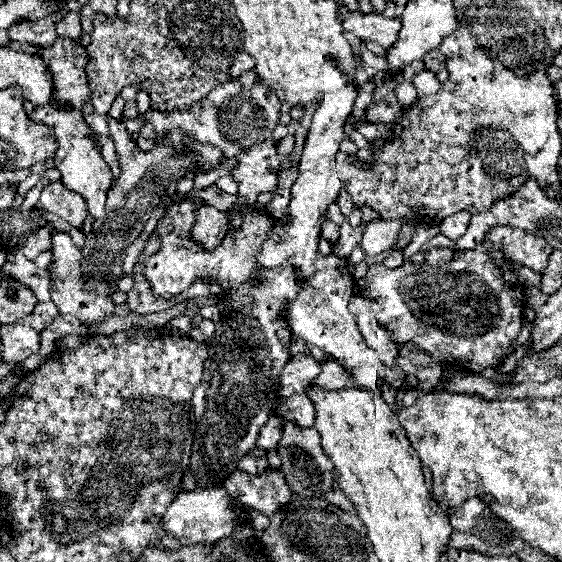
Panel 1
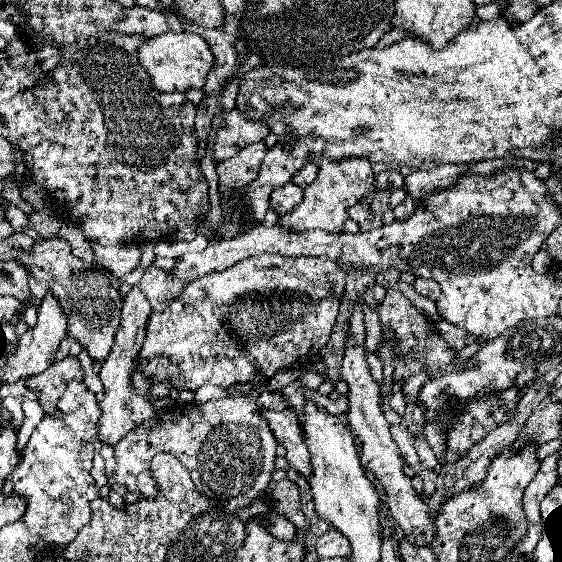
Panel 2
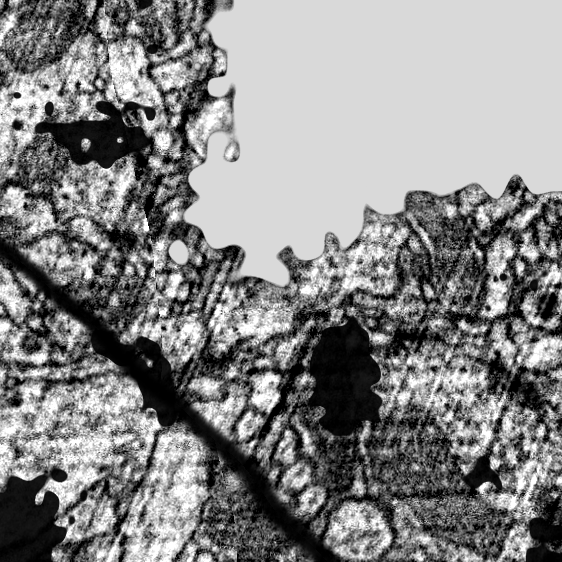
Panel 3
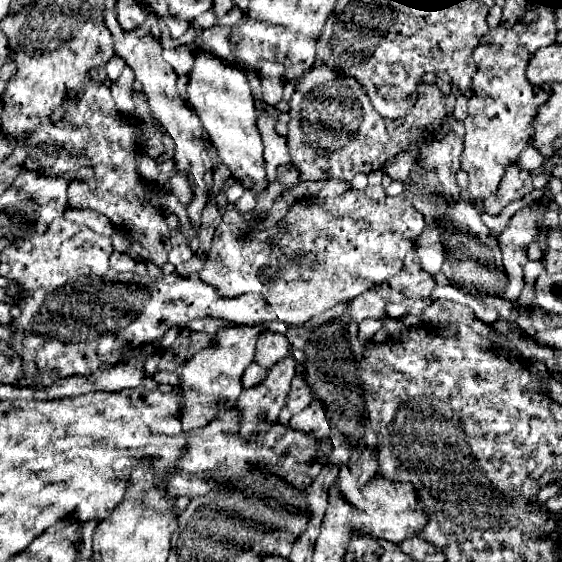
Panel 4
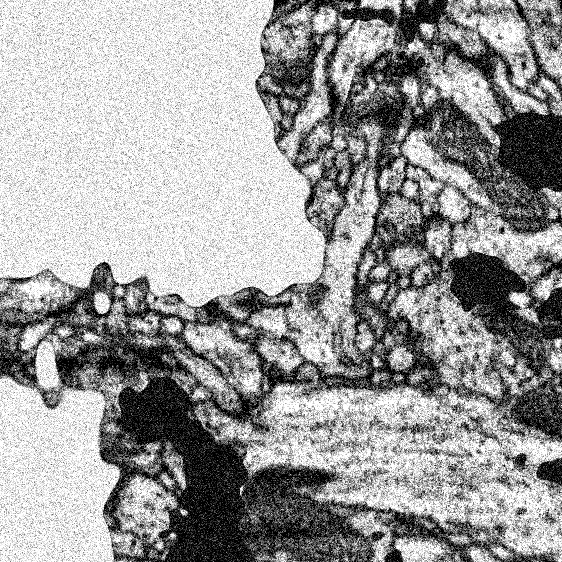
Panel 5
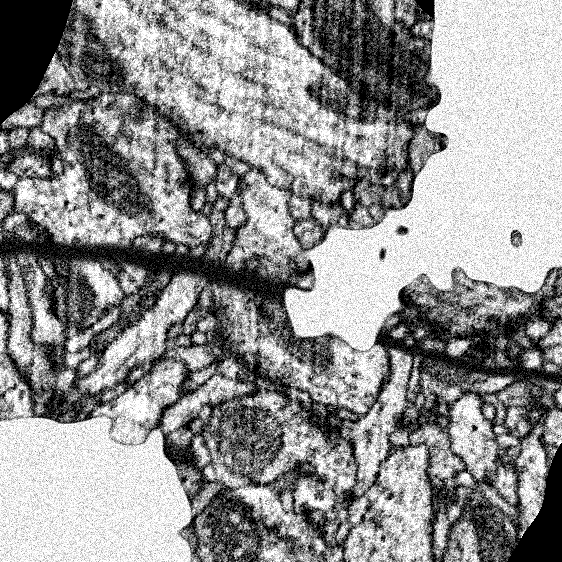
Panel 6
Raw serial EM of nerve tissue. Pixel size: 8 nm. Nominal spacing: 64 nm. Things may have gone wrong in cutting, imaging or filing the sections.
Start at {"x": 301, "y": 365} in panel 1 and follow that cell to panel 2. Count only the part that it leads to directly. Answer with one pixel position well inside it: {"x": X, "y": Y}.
{"x": 285, "y": 198}

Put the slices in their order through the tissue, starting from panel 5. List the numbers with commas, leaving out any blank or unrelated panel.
5, 6, 2, 4, 3, 1

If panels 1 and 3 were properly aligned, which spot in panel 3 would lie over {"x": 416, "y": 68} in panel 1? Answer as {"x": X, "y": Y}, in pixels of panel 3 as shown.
{"x": 134, "y": 115}

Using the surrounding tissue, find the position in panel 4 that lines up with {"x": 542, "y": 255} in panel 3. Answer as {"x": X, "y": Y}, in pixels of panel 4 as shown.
{"x": 552, "y": 244}

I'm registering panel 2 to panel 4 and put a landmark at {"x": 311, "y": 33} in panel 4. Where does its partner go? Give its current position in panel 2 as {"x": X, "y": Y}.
{"x": 247, "y": 542}

